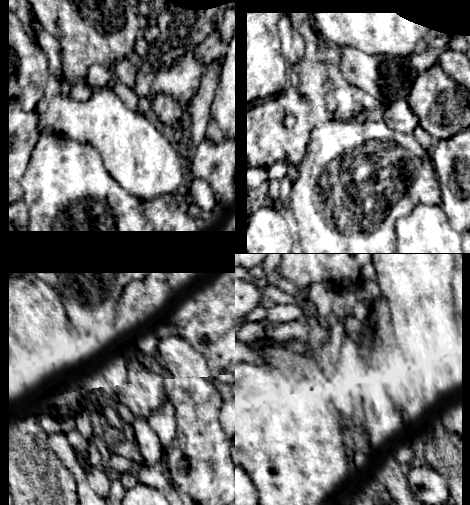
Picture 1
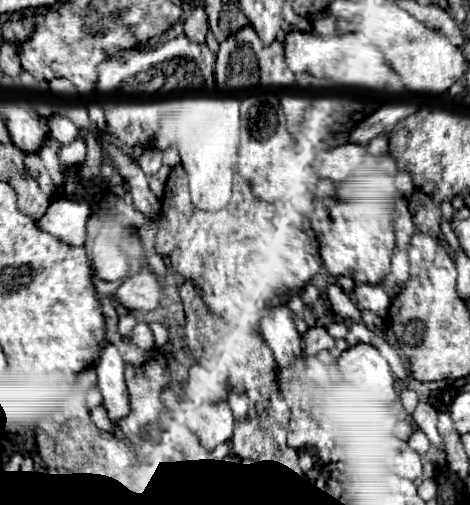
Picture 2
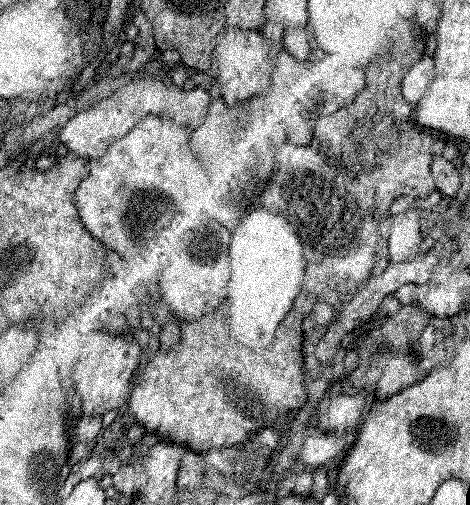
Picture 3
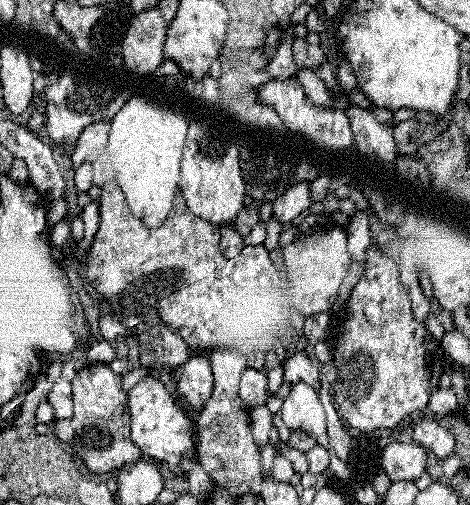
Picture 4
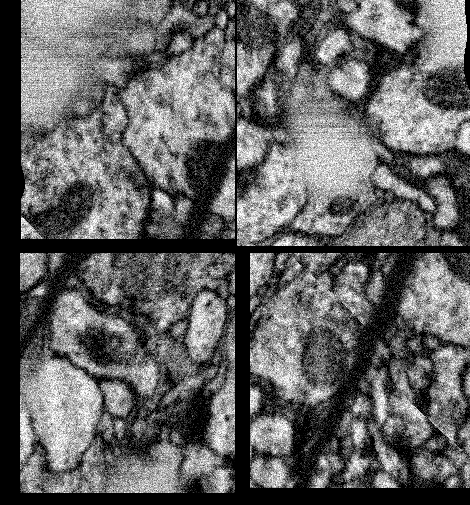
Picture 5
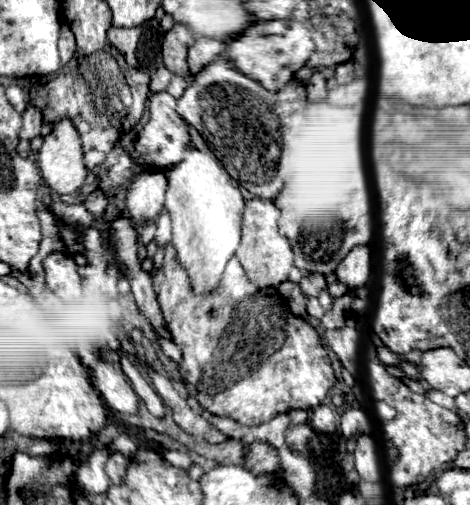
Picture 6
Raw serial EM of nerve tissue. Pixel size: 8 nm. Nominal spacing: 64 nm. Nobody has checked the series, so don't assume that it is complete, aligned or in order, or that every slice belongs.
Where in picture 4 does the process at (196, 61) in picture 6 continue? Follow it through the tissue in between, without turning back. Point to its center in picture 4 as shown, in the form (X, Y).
(168, 5)

